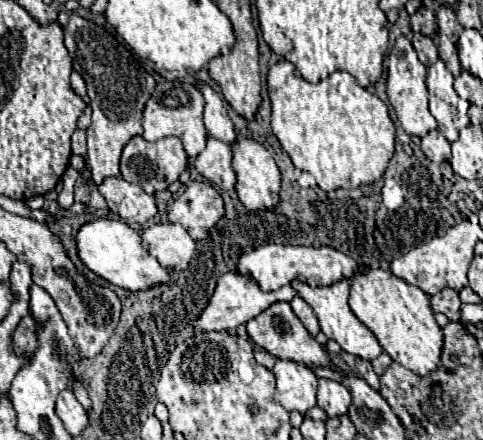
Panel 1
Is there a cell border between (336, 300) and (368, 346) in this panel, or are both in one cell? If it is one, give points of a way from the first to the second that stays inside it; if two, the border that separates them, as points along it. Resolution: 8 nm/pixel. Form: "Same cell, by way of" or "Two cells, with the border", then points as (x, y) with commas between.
Same cell, by way of (363, 343)

